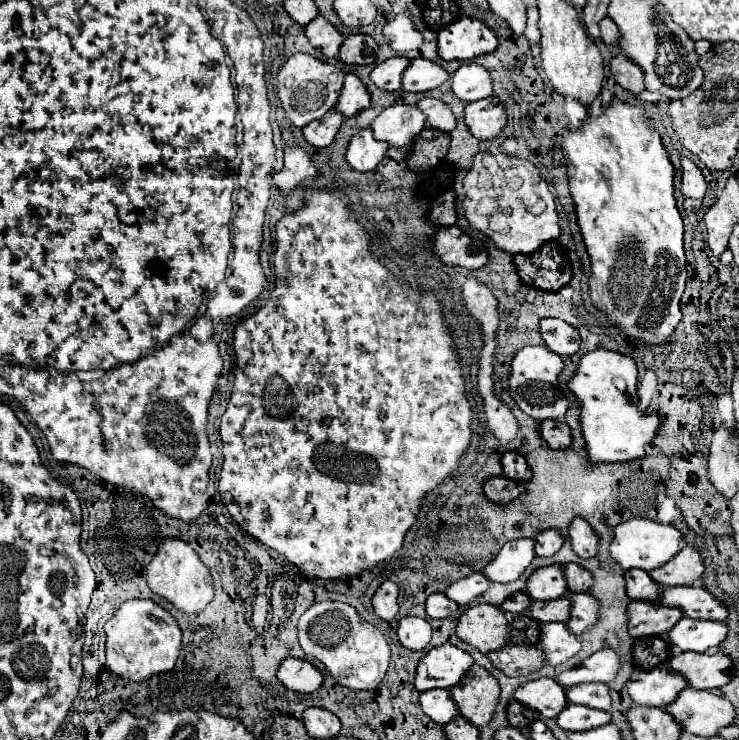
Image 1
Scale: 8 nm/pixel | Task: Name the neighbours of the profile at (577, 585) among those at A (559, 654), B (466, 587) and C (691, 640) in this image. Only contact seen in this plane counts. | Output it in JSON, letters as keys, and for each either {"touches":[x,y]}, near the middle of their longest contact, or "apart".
{"A":"apart","B":"apart","C":"apart"}

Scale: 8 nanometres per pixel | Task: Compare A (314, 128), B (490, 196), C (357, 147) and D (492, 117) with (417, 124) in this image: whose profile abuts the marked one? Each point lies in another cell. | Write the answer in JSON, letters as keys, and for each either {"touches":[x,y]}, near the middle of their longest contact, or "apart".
{"A":"apart","B":"apart","C":{"touches":[376,138]},"D":"apart"}

